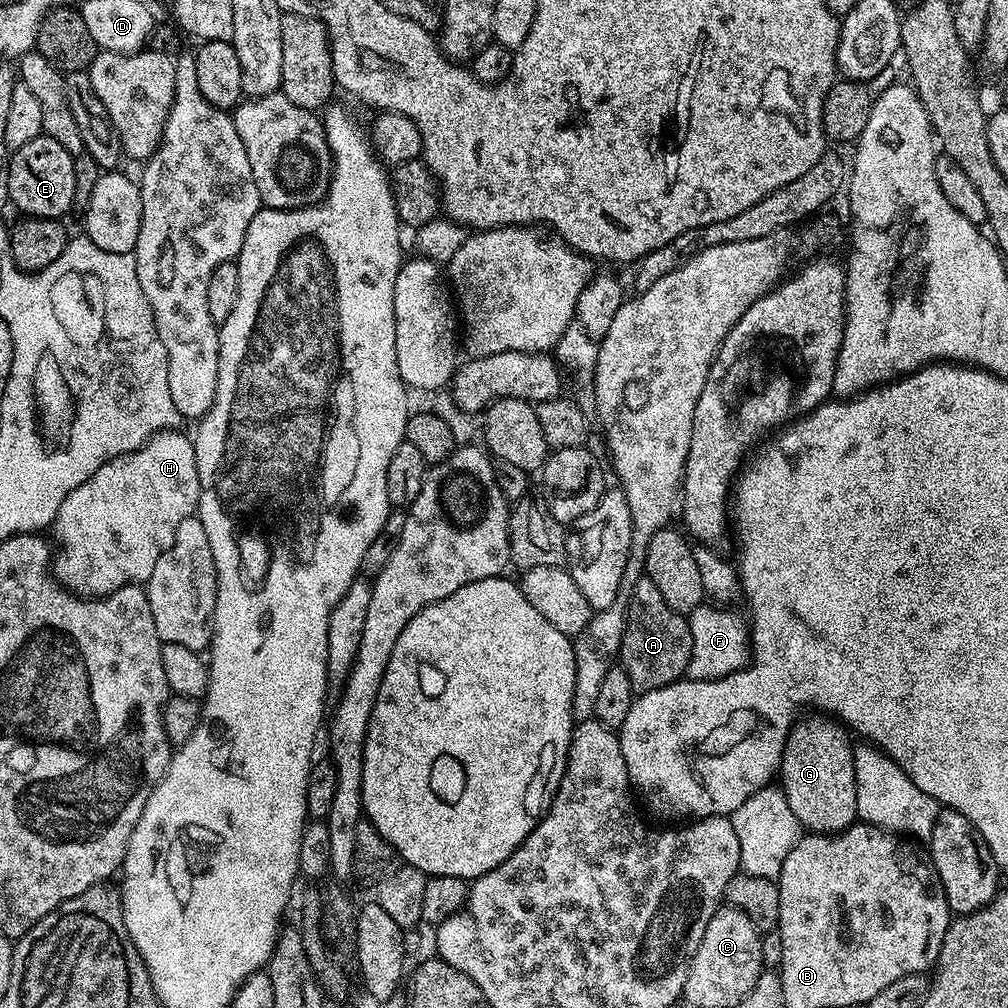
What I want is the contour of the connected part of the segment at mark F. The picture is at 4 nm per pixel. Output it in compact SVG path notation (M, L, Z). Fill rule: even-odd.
M705 602L686 616L690 630L692 631L692 653L688 663L687 675L693 680L717 680L723 676L729 676L735 672L741 672L747 668L752 659L752 638L750 624L747 619L735 616L732 610L724 606L713 606Z

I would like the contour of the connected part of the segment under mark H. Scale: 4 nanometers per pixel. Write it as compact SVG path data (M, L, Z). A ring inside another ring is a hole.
M180 430L156 432L138 450L127 452L102 466L98 466L98 470L94 470L94 474L89 476L86 482L82 482L82 486L78 486L74 490L70 490L70 494L66 494L66 502L62 502L54 521L57 540L55 543L58 545L58 551L52 562L52 571L56 579L69 592L85 598L95 598L107 596L108 593L113 592L115 588L122 587L123 584L146 582L150 578L150 574L154 574L154 566L157 564L158 558L162 558L162 554L166 554L166 550L170 550L170 546L174 542L174 534L178 531L178 525L186 518L197 515L200 507L200 483L198 482L198 466L196 465L196 445L191 435L183 436L182 433L183 431Z

